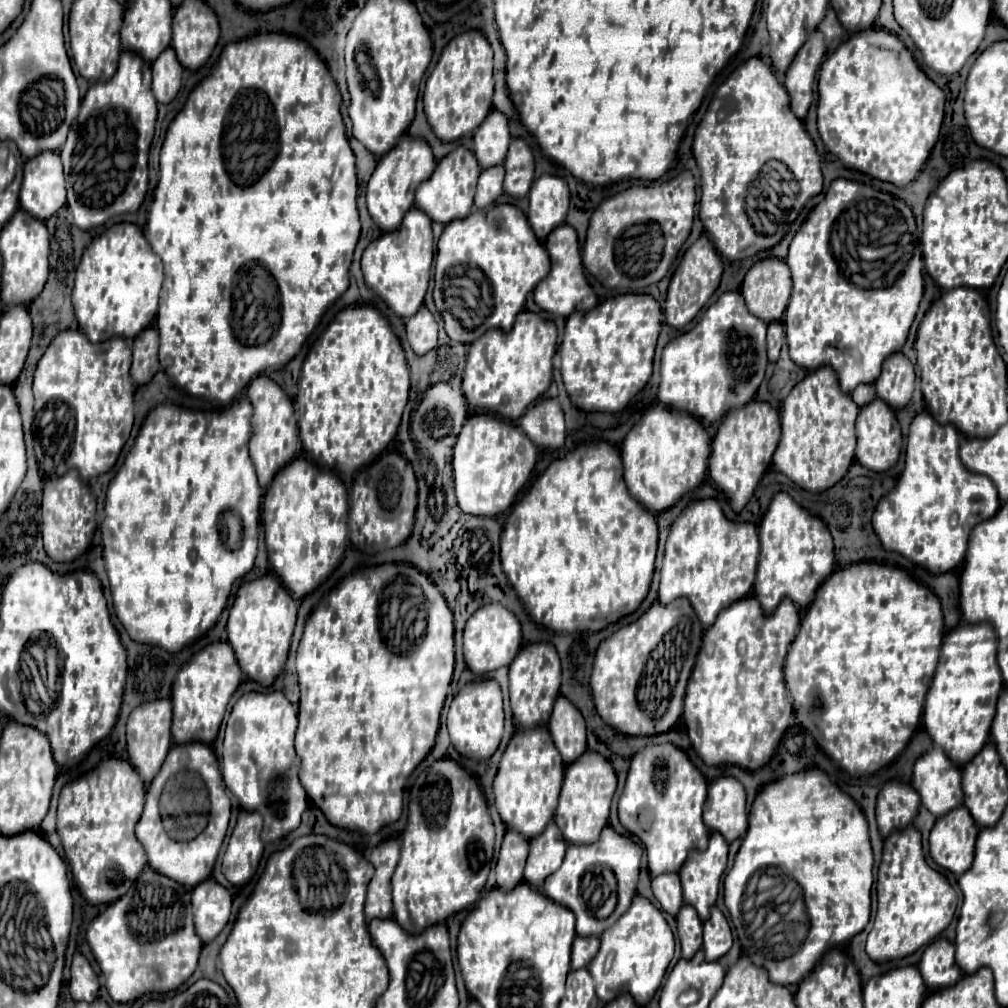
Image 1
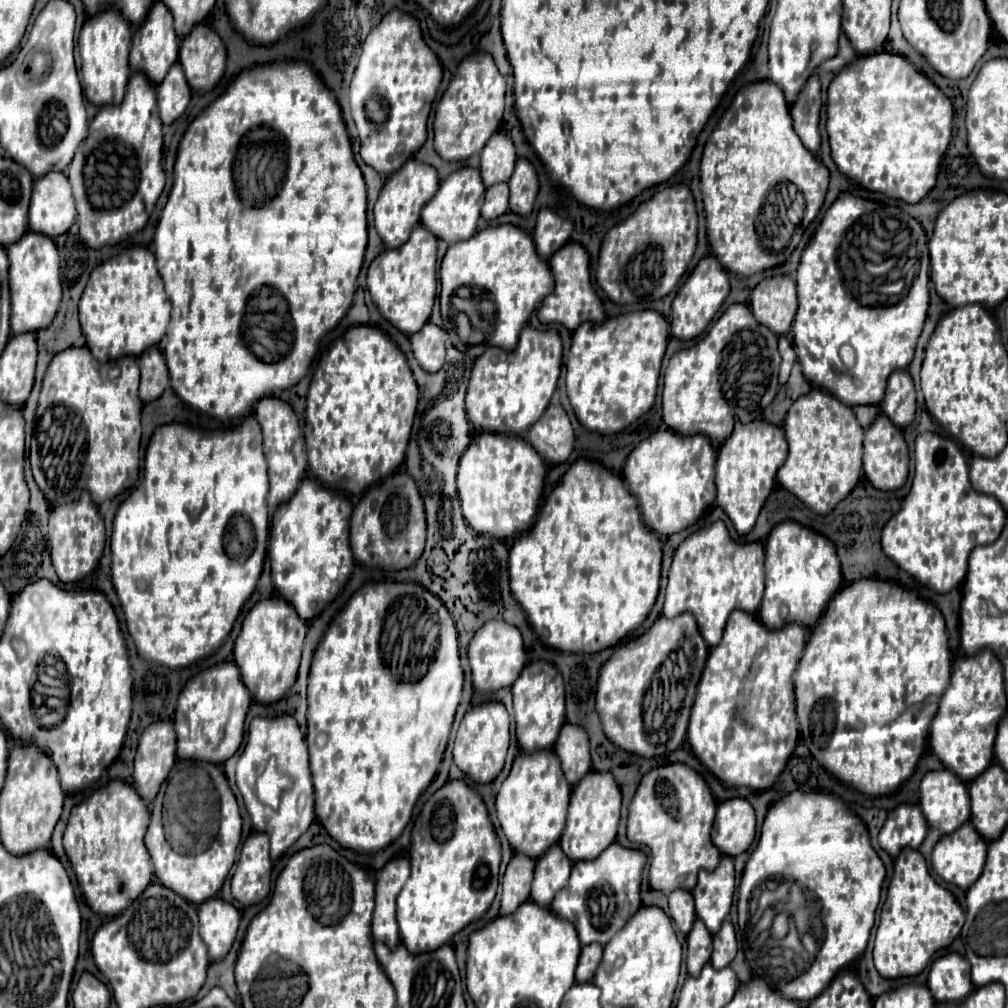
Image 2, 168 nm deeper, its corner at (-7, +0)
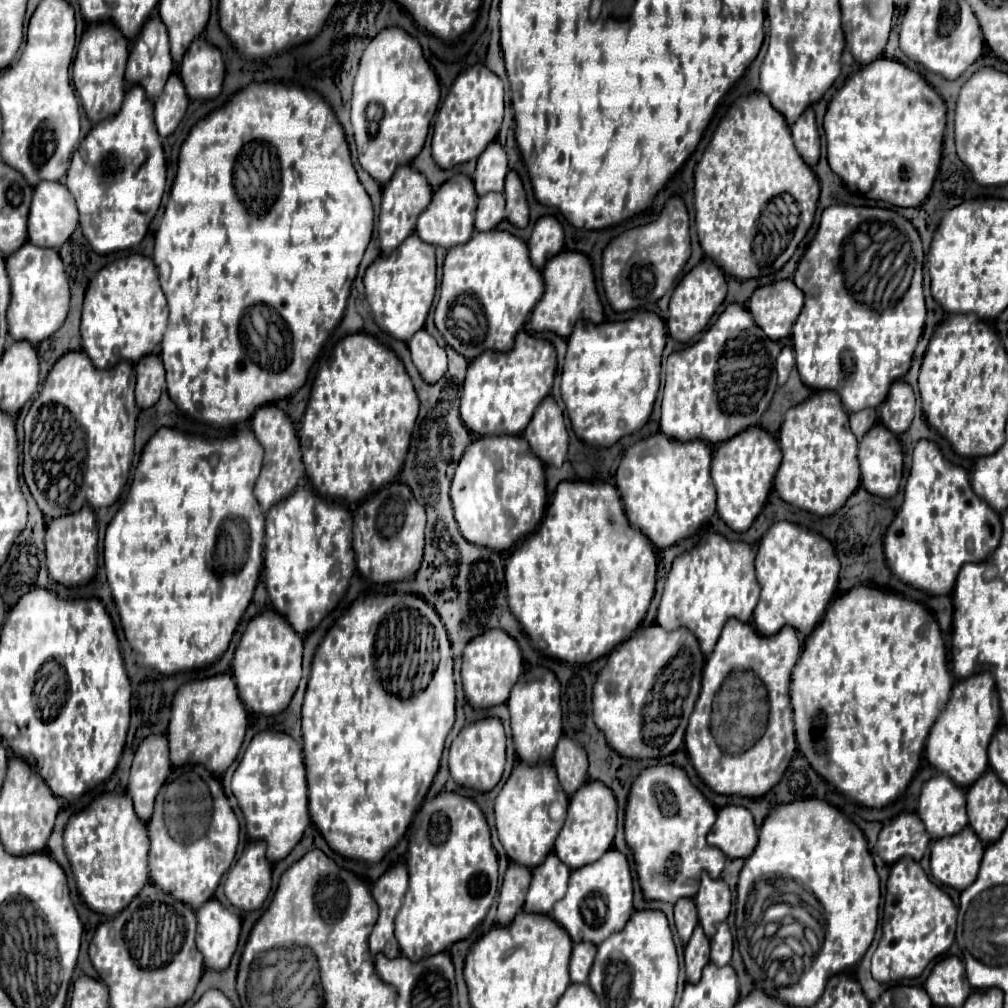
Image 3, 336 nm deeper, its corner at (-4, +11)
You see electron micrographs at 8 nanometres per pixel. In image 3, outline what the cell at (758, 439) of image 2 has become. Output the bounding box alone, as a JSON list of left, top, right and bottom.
[711,426,783,532]

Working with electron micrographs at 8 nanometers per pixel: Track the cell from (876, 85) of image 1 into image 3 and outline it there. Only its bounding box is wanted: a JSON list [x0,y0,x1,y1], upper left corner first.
[825,58,947,206]

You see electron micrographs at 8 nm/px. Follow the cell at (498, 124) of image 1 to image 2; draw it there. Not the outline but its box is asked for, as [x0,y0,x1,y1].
[480,133,516,187]

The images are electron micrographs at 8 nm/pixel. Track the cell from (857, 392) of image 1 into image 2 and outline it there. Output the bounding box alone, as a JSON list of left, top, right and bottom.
[854,405,880,429]

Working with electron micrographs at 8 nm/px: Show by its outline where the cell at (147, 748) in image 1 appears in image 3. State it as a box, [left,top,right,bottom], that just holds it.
[127,734,171,822]

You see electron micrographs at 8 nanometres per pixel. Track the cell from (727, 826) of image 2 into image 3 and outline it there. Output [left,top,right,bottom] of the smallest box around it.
[707,806,757,858]

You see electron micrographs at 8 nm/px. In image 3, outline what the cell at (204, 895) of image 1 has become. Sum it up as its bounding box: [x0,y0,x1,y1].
[196,898,241,970]

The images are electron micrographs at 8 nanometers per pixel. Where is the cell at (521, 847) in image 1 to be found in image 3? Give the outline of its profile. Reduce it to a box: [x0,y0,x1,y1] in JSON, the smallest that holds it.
[497,862,531,924]

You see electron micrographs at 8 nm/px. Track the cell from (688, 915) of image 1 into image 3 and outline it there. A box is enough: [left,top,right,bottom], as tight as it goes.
[685,924,709,982]

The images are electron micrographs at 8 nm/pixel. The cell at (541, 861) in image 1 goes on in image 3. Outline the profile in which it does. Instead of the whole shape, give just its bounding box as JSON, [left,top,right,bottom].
[525,852,569,914]

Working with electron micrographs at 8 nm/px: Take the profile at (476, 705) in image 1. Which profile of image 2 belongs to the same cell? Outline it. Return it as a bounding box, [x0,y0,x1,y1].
[454,703,510,783]

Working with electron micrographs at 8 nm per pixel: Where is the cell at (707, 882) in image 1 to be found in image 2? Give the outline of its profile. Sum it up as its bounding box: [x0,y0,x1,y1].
[692,857,734,935]

